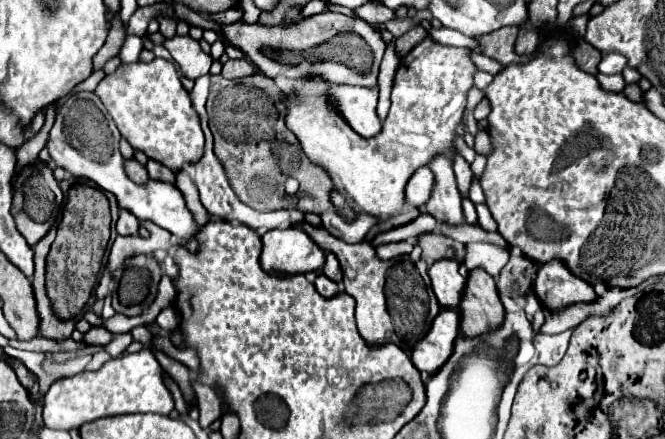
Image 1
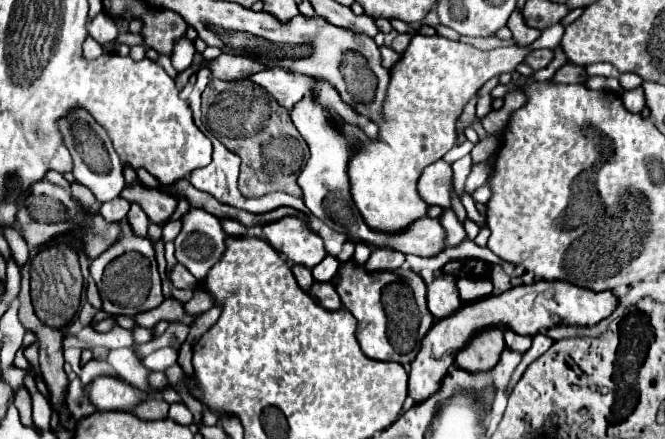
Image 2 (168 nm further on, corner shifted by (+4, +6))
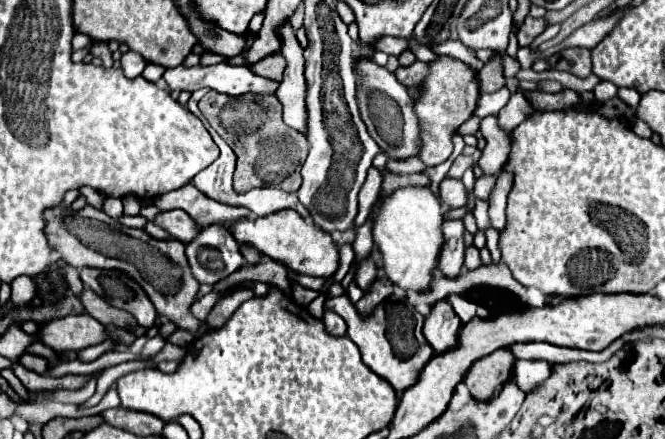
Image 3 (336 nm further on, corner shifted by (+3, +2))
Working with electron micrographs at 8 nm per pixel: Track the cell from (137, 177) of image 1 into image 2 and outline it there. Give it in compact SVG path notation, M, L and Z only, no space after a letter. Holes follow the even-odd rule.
M138 179L128 189L122 191L122 197L128 199L130 203L138 203L144 209L144 213L150 217L150 221L156 225L162 225L174 213L178 203L174 197L166 195L160 189L146 187Z

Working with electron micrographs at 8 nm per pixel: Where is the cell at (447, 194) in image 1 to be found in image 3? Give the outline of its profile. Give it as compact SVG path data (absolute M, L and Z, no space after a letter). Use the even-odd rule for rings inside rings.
M473 245L465 249L465 267L467 267L469 271L473 271L473 269L481 267L481 257L479 257L479 249L477 249L477 247L473 247Z

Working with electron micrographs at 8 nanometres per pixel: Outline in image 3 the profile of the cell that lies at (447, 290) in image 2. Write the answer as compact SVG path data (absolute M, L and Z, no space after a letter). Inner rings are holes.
M441 301L437 307L433 307L431 315L425 319L423 325L423 335L433 347L435 355L455 349L459 343L459 331L461 321L447 301Z

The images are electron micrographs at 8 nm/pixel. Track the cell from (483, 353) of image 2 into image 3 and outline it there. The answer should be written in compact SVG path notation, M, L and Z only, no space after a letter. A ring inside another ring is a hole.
M509 349L495 351L485 359L479 359L465 375L465 385L477 401L489 401L501 385L505 385L515 369L515 355Z

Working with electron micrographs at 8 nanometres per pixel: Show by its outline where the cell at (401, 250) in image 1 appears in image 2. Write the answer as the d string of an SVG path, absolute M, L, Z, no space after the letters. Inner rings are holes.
M374 247L370 259L366 261L366 267L372 267L372 271L384 271L384 269L392 271L392 269L400 267L404 263L404 259L406 259L406 255L396 249Z

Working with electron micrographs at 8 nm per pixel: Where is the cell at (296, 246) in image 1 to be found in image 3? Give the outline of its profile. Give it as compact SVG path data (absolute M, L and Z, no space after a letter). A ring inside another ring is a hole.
M295 209L277 211L257 219L241 219L233 223L229 231L237 243L241 245L245 243L259 249L263 255L271 257L273 261L289 267L293 273L329 279L339 269L339 247L333 241L333 237L315 223L307 223Z

